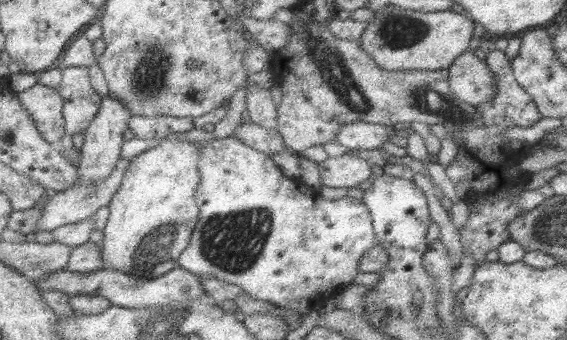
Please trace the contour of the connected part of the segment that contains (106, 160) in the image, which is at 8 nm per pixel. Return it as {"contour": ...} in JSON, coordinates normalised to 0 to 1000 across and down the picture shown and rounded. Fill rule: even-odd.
{"contour":[[[192,279],[182,288],[182,306],[173,338],[150,385],[141,482],[136,491],[141,518],[141,526],[136,532],[138,544],[176,538],[201,509],[206,479],[213,471],[212,456],[215,456],[215,426],[219,426],[219,385],[228,379],[228,356],[233,341],[235,335],[229,332],[222,306],[206,291],[206,285]]]}

